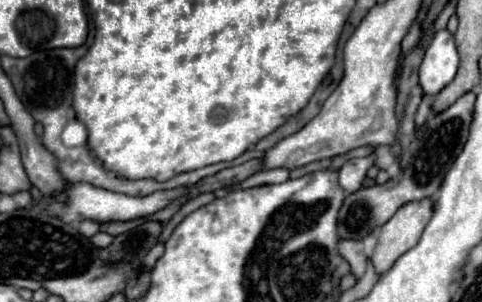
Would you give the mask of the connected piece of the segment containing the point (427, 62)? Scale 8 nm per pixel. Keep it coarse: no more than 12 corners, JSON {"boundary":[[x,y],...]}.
{"boundary":[[447,29],[435,31],[419,83],[437,95],[453,81],[459,53]]}

